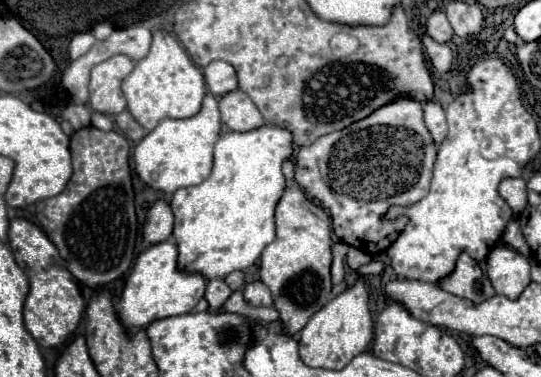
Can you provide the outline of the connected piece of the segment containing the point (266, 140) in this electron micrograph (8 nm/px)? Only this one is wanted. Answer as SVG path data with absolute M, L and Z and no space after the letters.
M263 125L253 131L229 131L219 137L211 175L195 187L175 191L171 197L179 269L199 271L205 279L215 279L237 269L243 271L259 259L261 251L275 239L275 205L285 189L281 167L291 155L293 135L283 127Z

